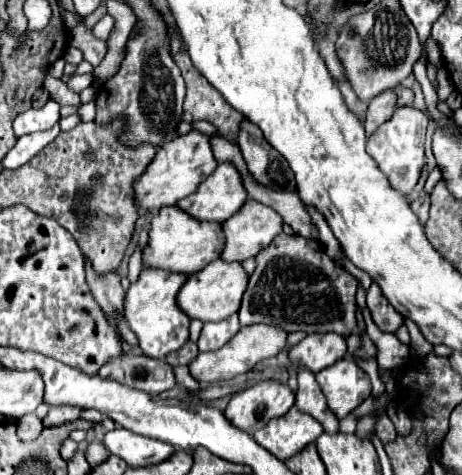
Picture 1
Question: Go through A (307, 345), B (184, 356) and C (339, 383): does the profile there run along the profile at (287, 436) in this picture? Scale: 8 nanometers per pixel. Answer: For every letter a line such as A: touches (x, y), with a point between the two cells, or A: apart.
A: apart
B: apart
C: apart

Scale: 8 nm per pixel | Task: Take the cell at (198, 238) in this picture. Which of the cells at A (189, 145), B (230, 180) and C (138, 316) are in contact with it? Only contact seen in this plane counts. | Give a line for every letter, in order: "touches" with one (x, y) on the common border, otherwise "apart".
A: touches (165, 206)
B: touches (196, 217)
C: touches (167, 269)

